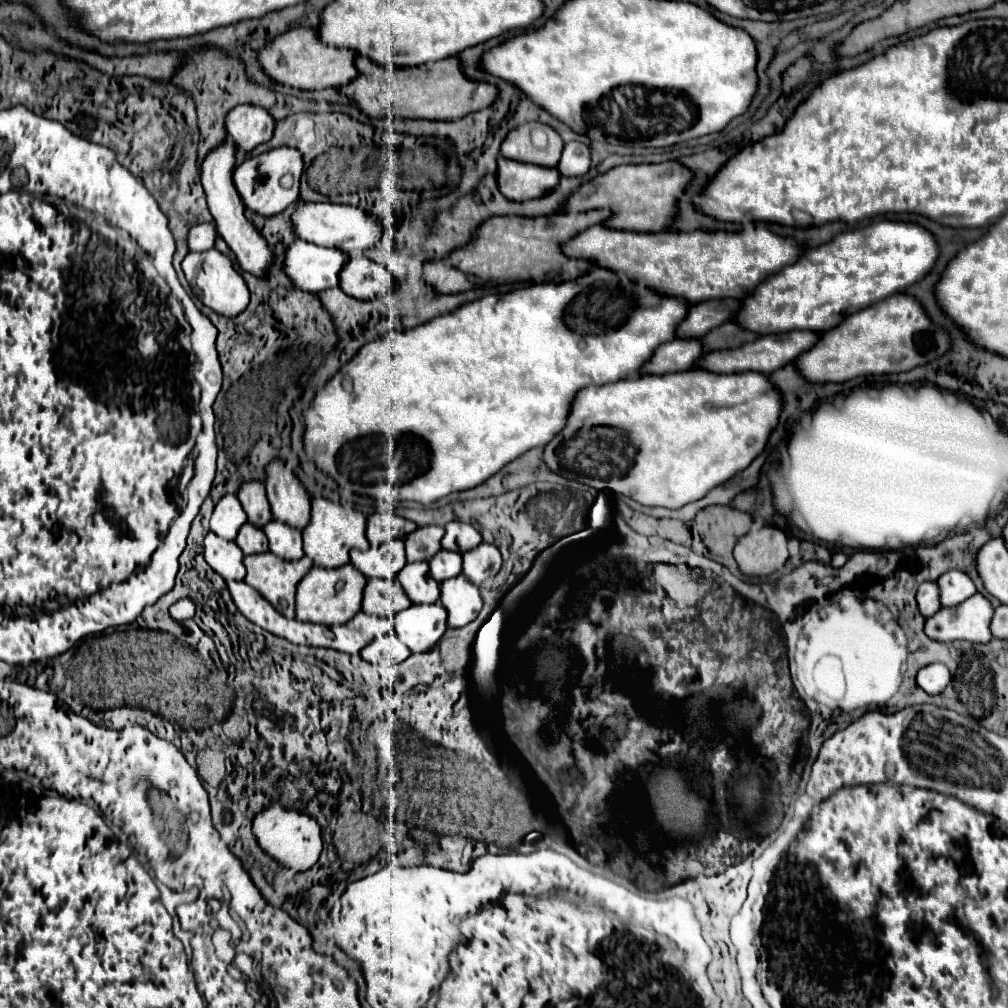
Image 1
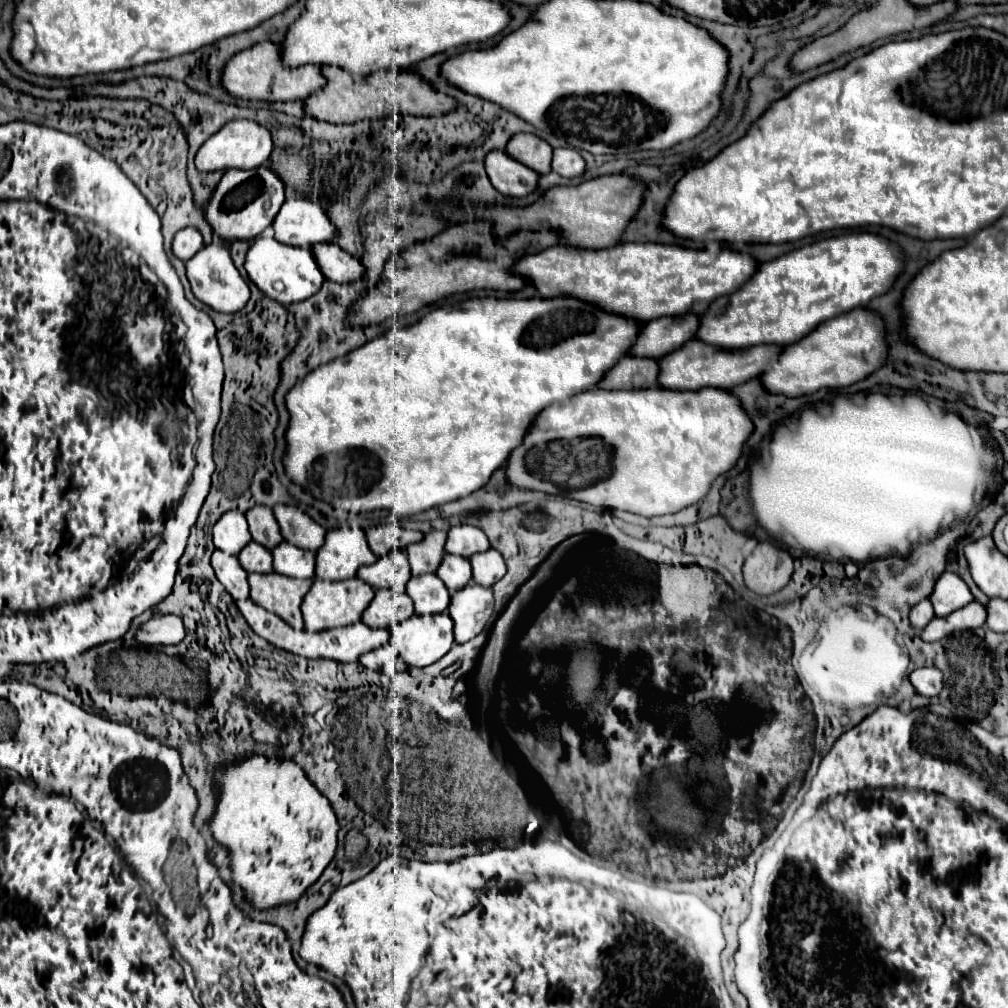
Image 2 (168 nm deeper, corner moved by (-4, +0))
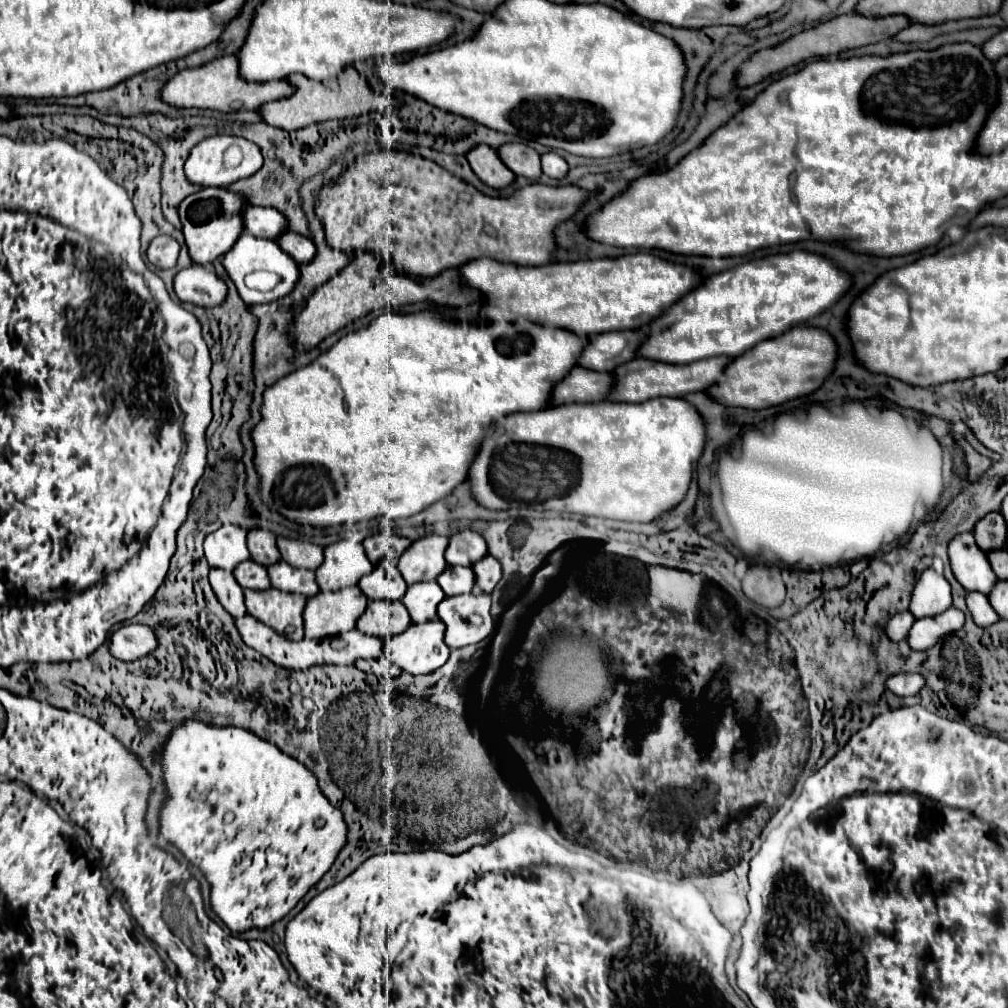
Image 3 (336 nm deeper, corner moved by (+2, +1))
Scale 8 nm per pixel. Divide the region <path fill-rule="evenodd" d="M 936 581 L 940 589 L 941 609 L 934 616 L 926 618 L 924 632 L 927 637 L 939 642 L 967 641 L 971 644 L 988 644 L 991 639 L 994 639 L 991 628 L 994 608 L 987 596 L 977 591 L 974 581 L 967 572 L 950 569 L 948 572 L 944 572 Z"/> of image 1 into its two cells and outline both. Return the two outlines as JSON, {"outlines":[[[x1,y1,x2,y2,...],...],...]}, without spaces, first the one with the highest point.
{"outlines":[[[950,569,937,580,941,607,953,607,977,593,974,581,966,571]],[[977,592,961,604,941,607,934,616,926,618,924,632,928,638,939,642,988,644,994,639,991,628,993,615,990,600]]]}

